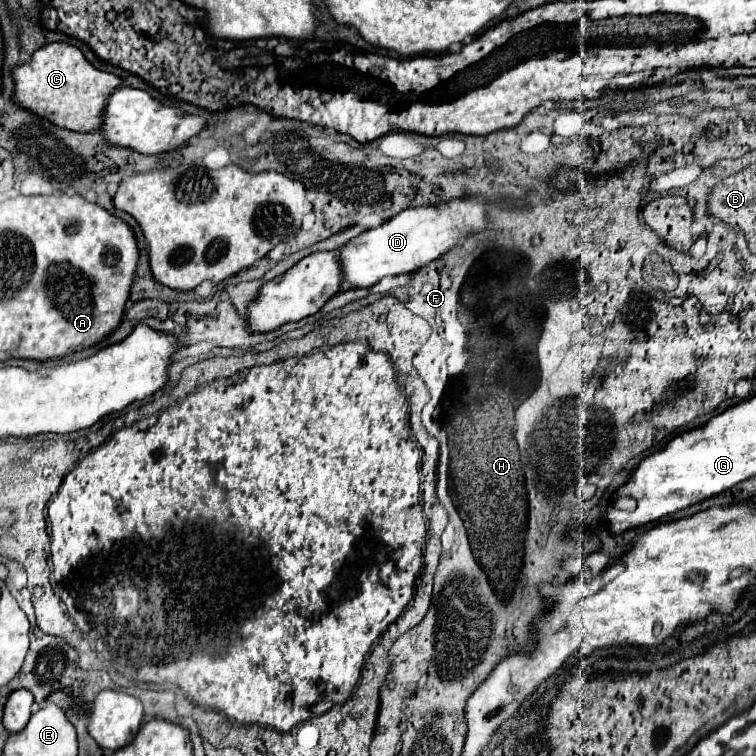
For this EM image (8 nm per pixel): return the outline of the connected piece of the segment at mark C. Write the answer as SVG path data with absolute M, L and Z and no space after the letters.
M50 43L40 47L32 61L12 71L16 93L14 101L28 111L54 121L54 125L70 131L94 131L102 127L102 109L106 109L106 97L122 83L114 73L96 69L82 51L70 43Z

